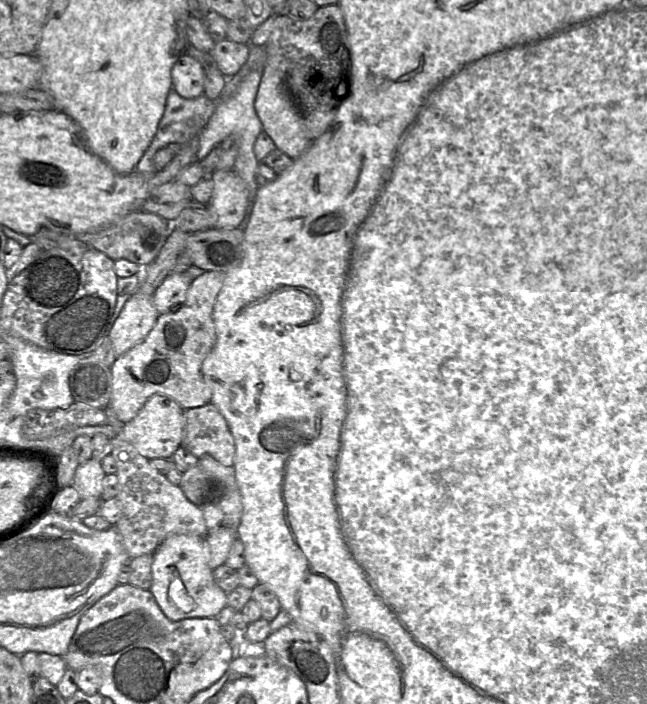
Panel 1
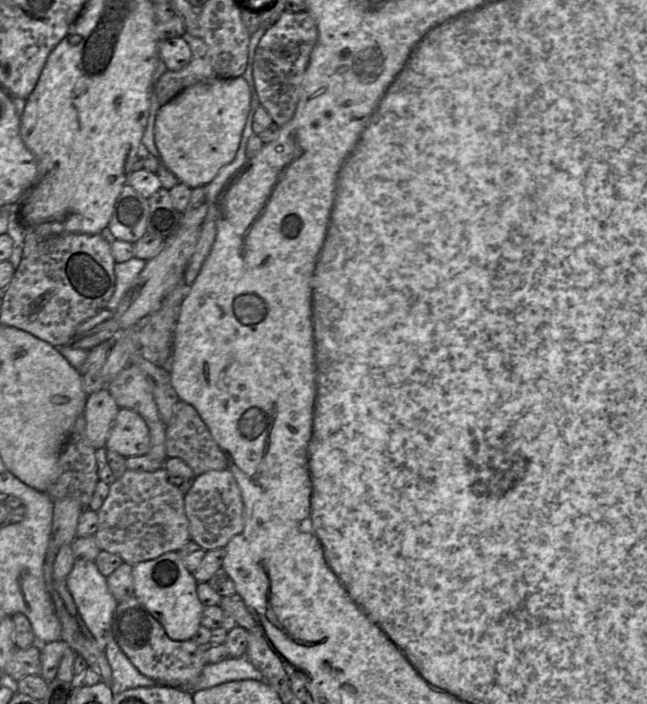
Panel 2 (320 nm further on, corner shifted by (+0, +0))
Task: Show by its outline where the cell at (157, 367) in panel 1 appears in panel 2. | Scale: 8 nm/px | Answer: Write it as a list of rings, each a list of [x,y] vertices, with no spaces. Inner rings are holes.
[[[107,387],[87,396],[84,408],[86,435],[94,449],[106,447],[110,428],[119,409]]]

